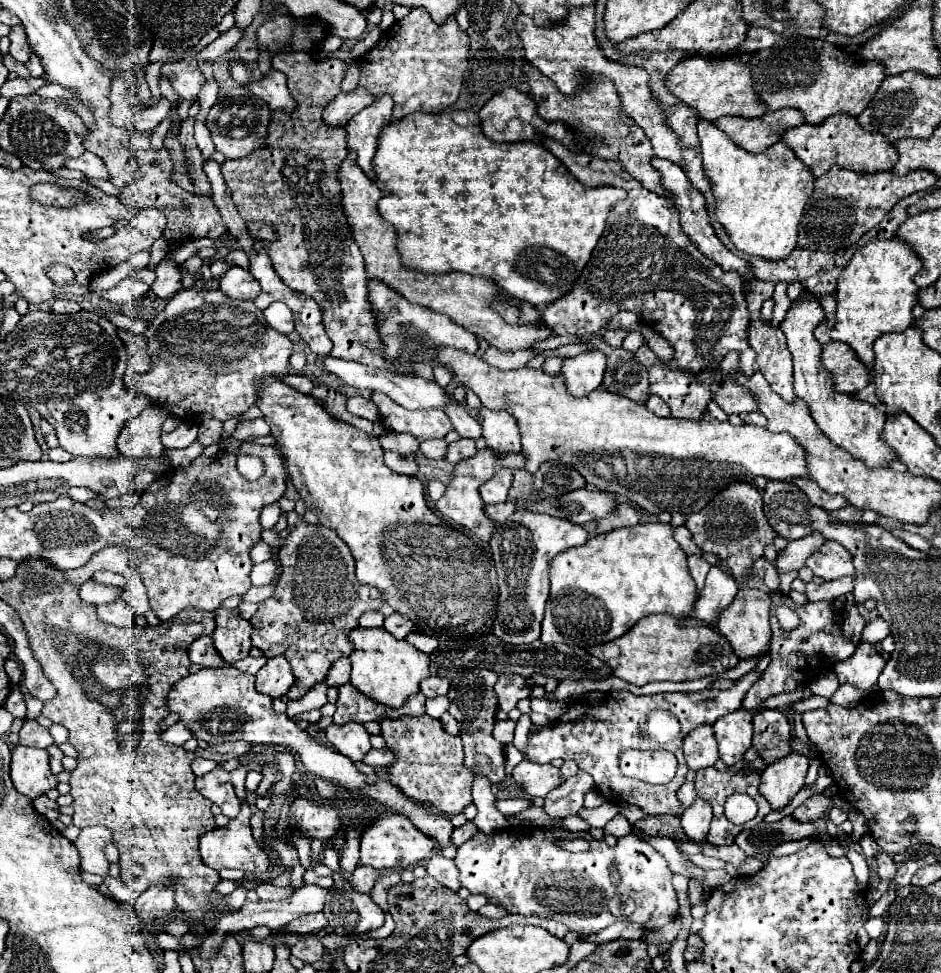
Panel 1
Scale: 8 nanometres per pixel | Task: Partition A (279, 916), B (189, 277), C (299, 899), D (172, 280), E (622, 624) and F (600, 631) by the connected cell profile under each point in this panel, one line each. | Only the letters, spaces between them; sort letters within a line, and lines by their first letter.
A C
B
D
E F

